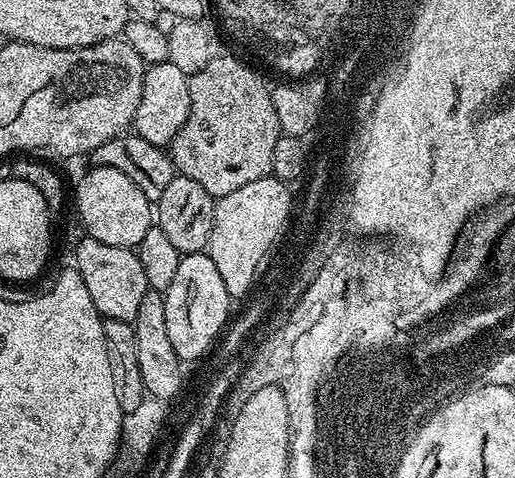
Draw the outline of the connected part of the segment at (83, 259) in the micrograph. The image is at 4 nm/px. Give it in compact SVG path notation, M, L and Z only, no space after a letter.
M86 236L72 251L72 257L73 268L77 269L80 279L84 279L84 287L88 287L88 295L92 295L96 311L105 319L134 322L140 302L150 288L148 279L144 279L144 267L140 267L137 252L134 249L112 247L112 243L100 243L100 239Z

